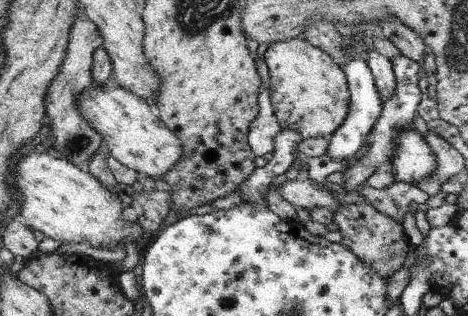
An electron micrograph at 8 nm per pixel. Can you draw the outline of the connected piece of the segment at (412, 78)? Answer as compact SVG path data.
M398 54L391 61L395 78L396 78L396 89L394 95L388 99L388 101L383 105L381 116L378 121L374 124L371 132L367 135L369 149L367 150L367 155L353 166L348 166L349 169L346 173L343 173L347 179L346 188L337 188L342 194L348 193L349 190L356 189L359 192L359 187L362 184L366 184L366 180L375 173L376 169L384 163L391 163L395 152L395 137L397 136L397 131L402 128L407 128L410 126L414 127L414 115L416 115L416 110L418 104L421 102L423 95L418 88L418 80L420 78L420 73L422 70L422 65L416 63L413 59L406 57L405 55Z

